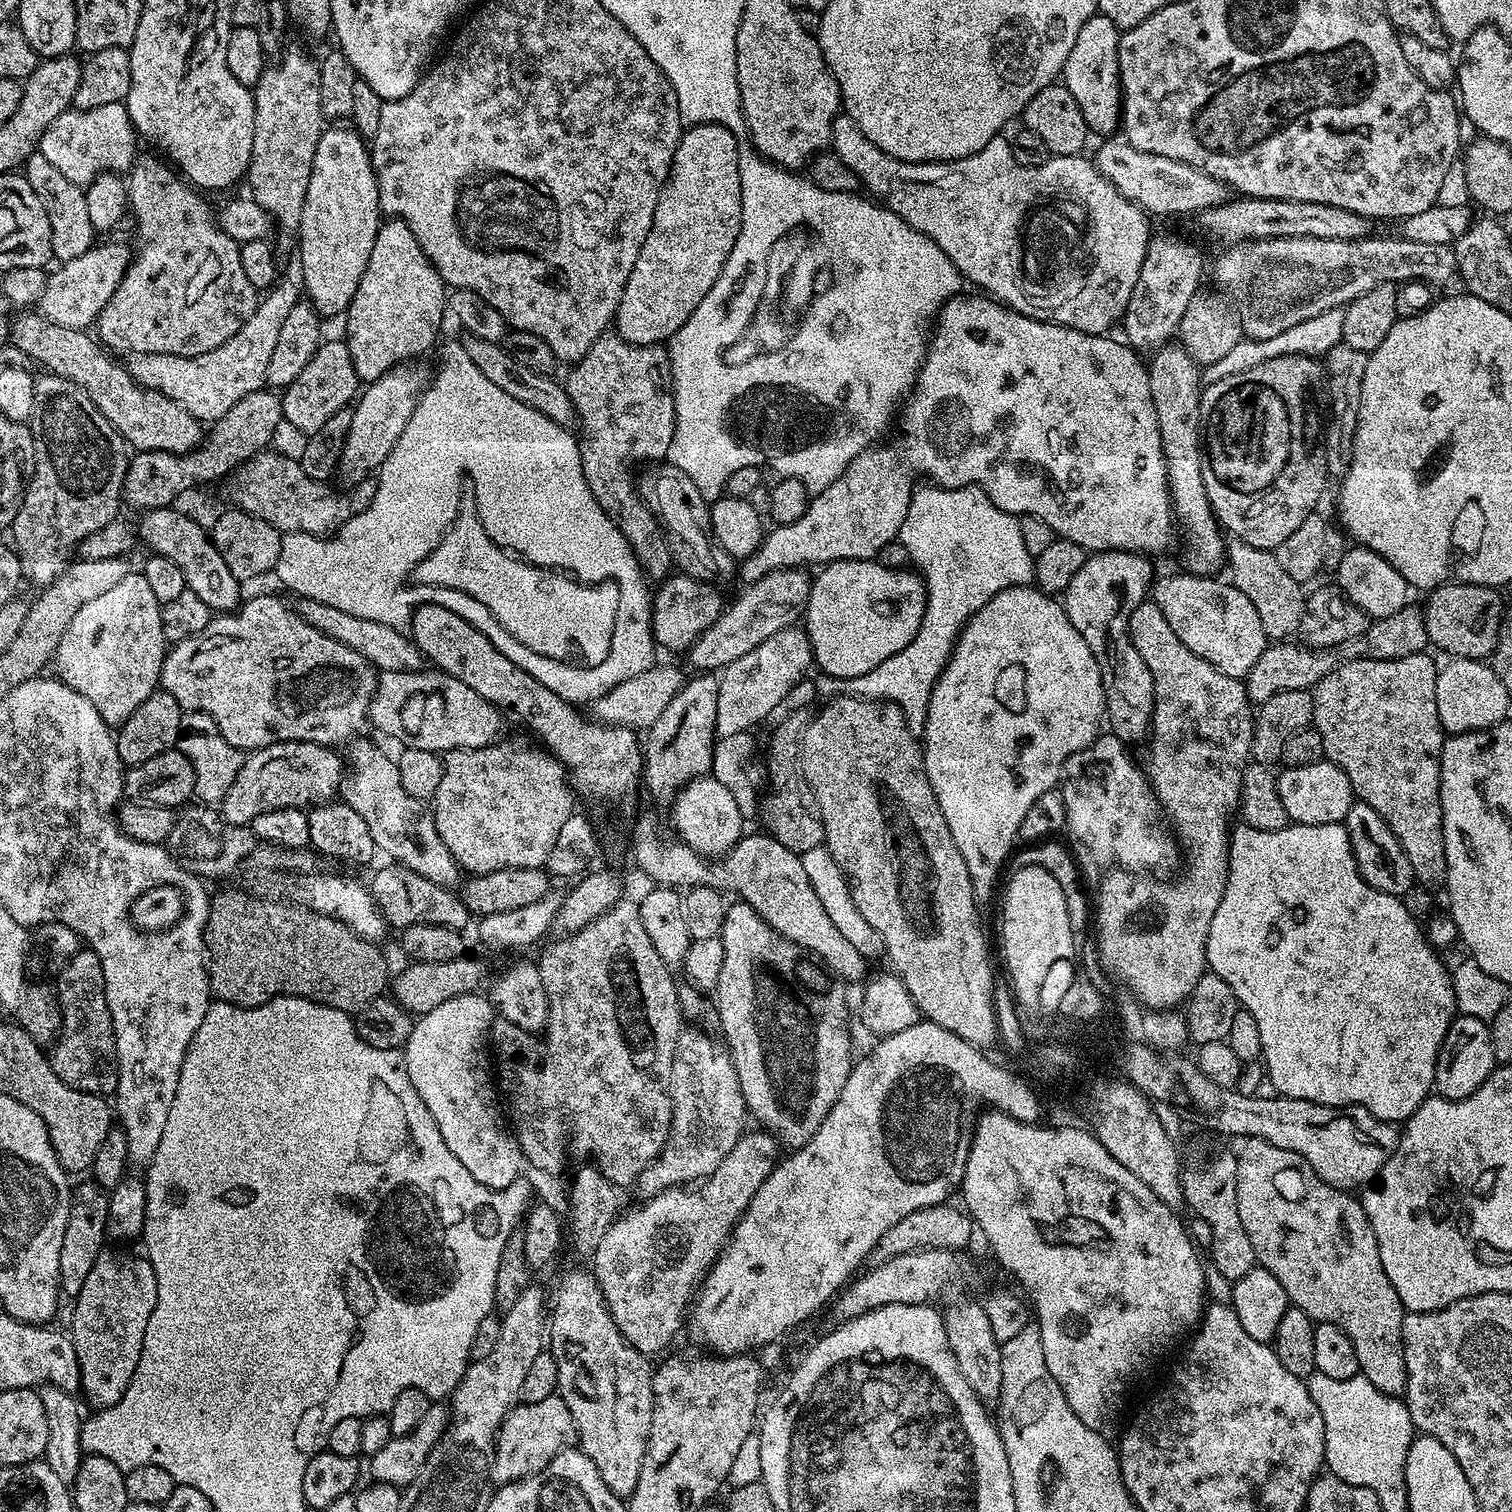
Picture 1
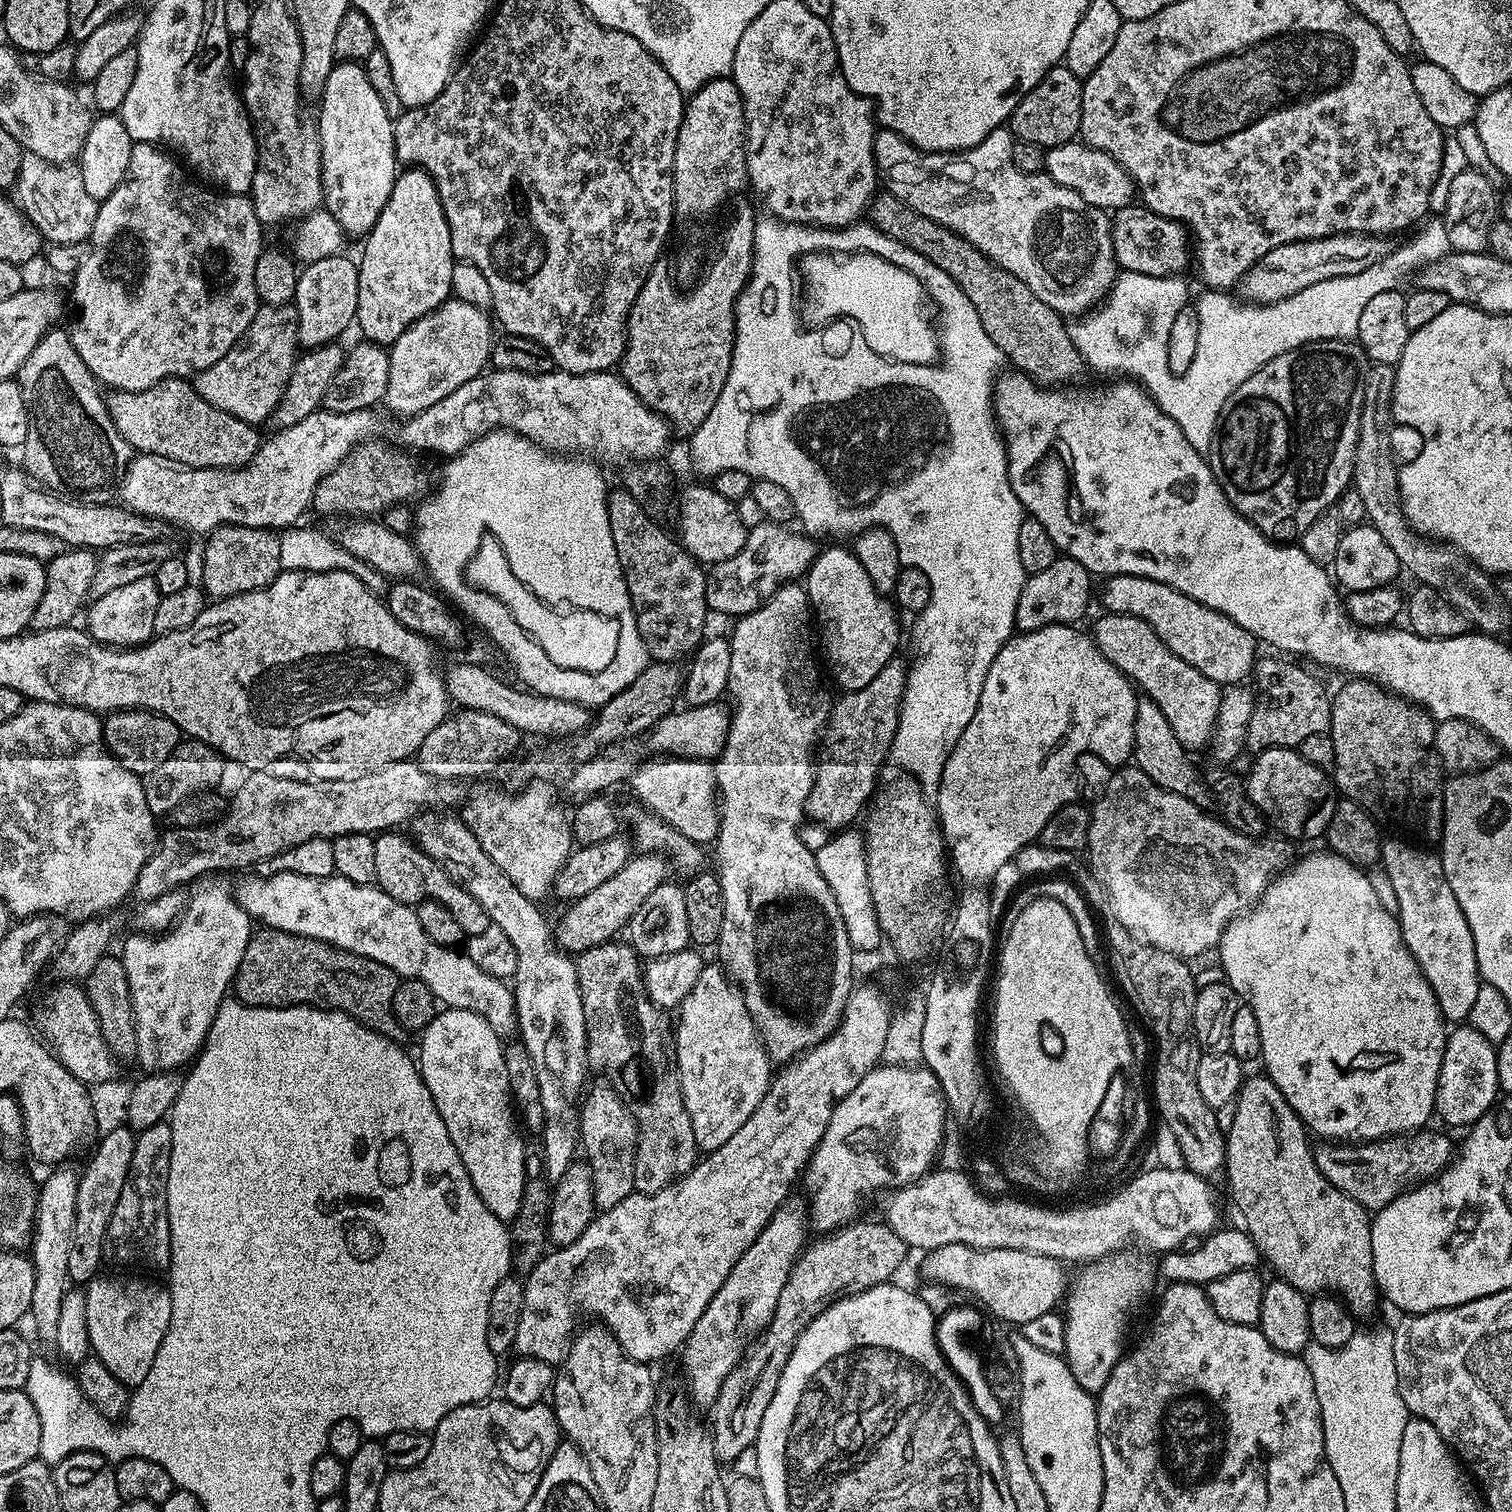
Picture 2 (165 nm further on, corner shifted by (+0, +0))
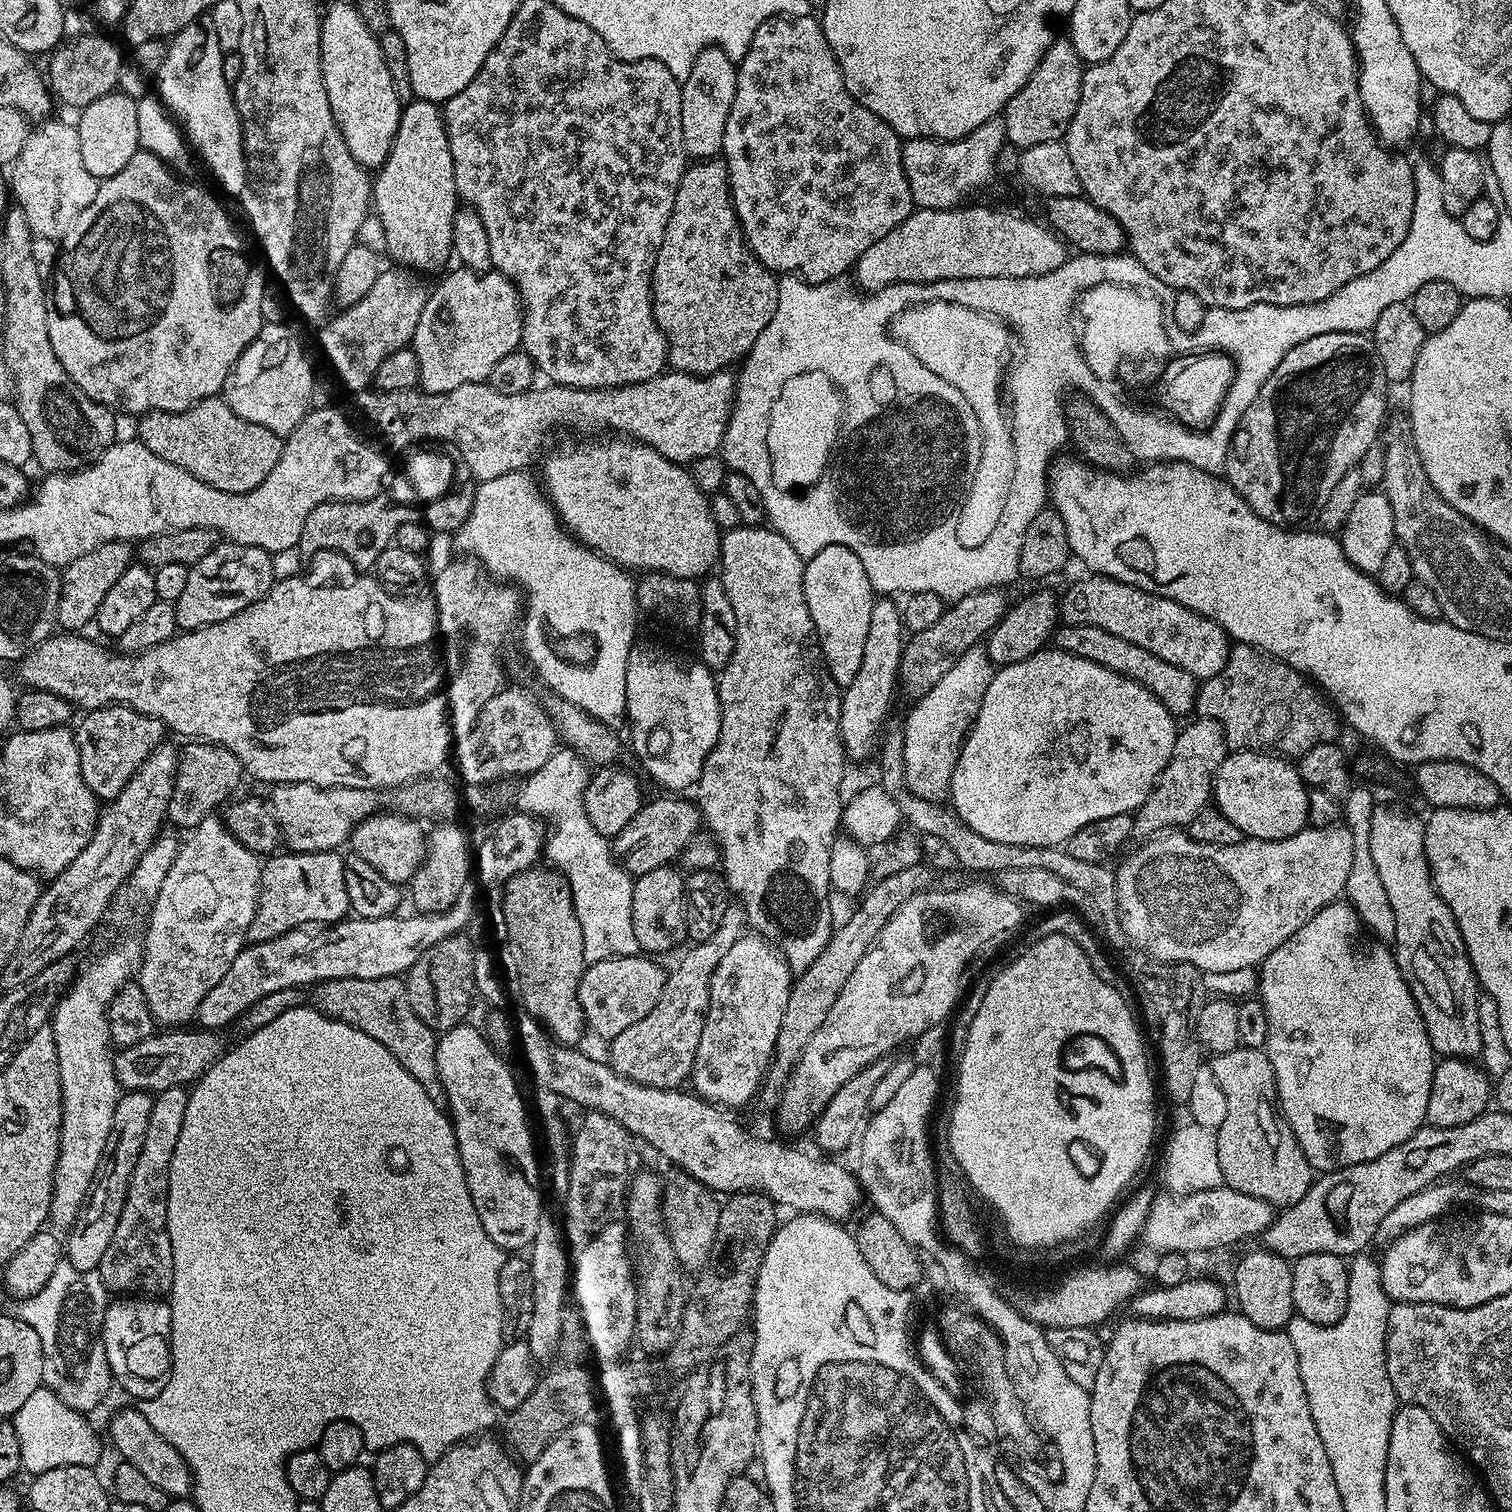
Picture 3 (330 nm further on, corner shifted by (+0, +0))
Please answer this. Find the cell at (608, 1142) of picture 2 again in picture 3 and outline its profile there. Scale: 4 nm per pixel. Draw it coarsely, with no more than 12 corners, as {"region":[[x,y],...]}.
{"region":[[718,930],[667,973],[658,1006],[611,1040],[619,1076],[675,1089],[691,1077],[712,975],[745,932]]}

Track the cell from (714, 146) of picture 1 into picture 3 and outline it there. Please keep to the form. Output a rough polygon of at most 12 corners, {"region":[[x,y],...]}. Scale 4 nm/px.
{"region":[[703,48],[680,86],[684,150],[721,155],[737,61]]}

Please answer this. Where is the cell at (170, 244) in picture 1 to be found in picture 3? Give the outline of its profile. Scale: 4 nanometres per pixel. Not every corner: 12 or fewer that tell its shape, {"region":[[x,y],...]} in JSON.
{"region":[[152,152],[63,236],[50,346],[117,413],[220,396],[245,225]]}

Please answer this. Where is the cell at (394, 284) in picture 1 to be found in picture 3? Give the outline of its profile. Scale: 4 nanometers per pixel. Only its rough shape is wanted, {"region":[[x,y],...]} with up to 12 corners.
{"region":[[403,105],[374,176],[387,255],[453,255],[454,158],[441,105]]}

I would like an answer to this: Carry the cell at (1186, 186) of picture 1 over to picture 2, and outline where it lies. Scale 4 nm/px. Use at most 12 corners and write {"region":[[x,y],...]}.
{"region":[[1083,142],[1047,149],[1044,172],[1095,208],[1137,195],[1115,158]]}

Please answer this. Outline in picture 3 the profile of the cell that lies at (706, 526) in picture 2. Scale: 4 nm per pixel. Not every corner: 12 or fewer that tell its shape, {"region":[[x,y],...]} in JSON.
{"region":[[627,438],[560,448],[542,488],[618,568],[683,580],[722,533],[691,471]]}

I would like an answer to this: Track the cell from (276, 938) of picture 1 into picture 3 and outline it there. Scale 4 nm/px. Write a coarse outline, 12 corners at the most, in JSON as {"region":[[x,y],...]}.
{"region":[[400,976],[311,989],[316,1011],[382,1042],[430,1094],[448,1099],[437,1033]]}

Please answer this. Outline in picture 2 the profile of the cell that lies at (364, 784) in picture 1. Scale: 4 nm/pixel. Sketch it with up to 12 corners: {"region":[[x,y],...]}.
{"region":[[456,814],[411,835],[518,958],[516,1023],[544,1111],[544,1174],[578,1156],[590,1072],[576,960]]}

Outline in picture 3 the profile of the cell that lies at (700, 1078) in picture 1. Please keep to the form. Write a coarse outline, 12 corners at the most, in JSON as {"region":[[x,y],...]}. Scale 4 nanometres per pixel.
{"region":[[763,936],[710,982],[690,1077],[728,1110],[757,1099],[794,974]]}

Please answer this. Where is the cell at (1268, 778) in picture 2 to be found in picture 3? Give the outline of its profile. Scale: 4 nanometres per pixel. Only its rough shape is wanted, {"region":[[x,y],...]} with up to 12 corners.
{"region":[[1236,750],[1214,807],[1245,837],[1281,840],[1308,823],[1291,759]]}

